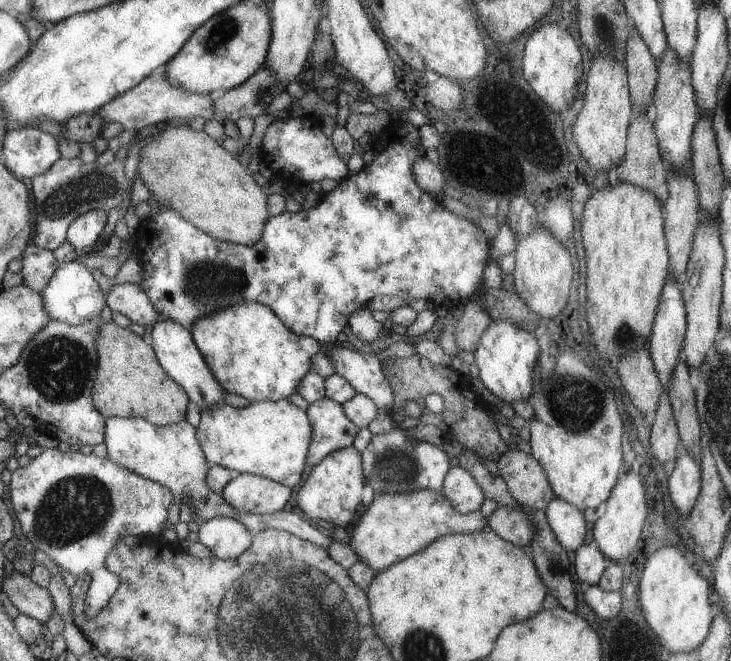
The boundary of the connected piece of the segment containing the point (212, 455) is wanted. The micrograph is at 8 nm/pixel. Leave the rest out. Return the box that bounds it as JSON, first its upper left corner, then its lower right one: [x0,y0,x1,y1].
[196,398,312,488]

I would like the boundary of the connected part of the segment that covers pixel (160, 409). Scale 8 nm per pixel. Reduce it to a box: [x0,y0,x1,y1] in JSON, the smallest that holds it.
[92,321,188,427]

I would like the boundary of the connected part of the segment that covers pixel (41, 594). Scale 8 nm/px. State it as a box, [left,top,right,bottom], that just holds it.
[4,570,56,624]

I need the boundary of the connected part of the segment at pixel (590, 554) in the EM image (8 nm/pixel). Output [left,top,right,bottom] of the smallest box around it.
[574,543,609,585]

